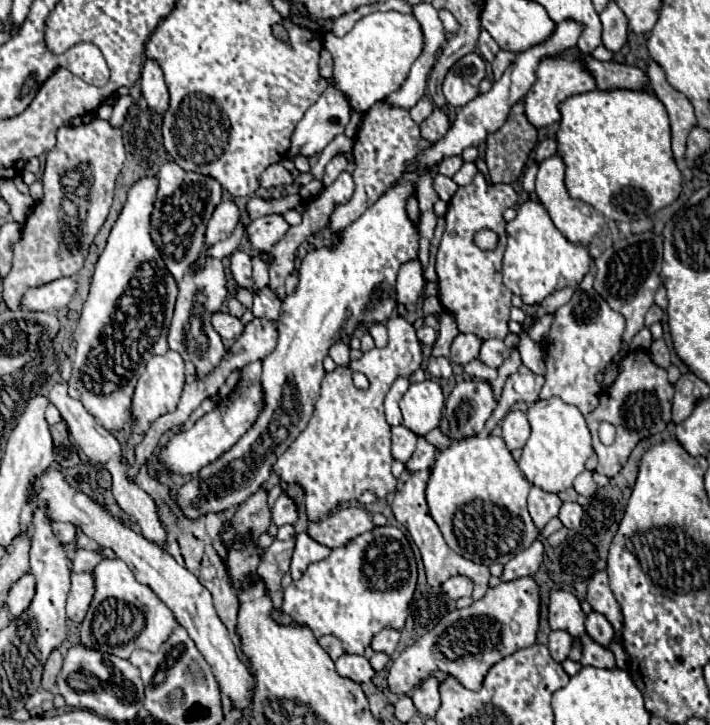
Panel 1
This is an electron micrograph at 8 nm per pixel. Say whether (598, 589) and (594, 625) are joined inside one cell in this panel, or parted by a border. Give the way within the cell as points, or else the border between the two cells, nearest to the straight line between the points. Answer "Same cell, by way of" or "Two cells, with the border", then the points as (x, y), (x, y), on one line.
Two cells, with the border (592, 610), (596, 611), (598, 614), (603, 615), (603, 617), (605, 617), (605, 619), (607, 619), (607, 621), (611, 623), (615, 632), (615, 640)

